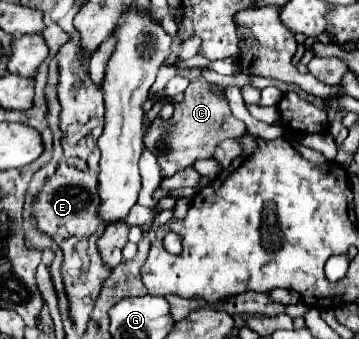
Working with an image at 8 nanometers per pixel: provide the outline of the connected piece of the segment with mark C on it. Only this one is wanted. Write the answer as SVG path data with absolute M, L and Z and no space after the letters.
M205 78L193 80L185 90L183 100L173 106L175 106L173 116L169 120L155 116L149 134L145 136L145 144L157 156L165 178L173 176L179 170L185 170L197 160L211 158L215 148L225 138L239 138L247 132L247 126L231 114L231 108L227 106L225 90L223 88L215 90L213 84L209 84Z

